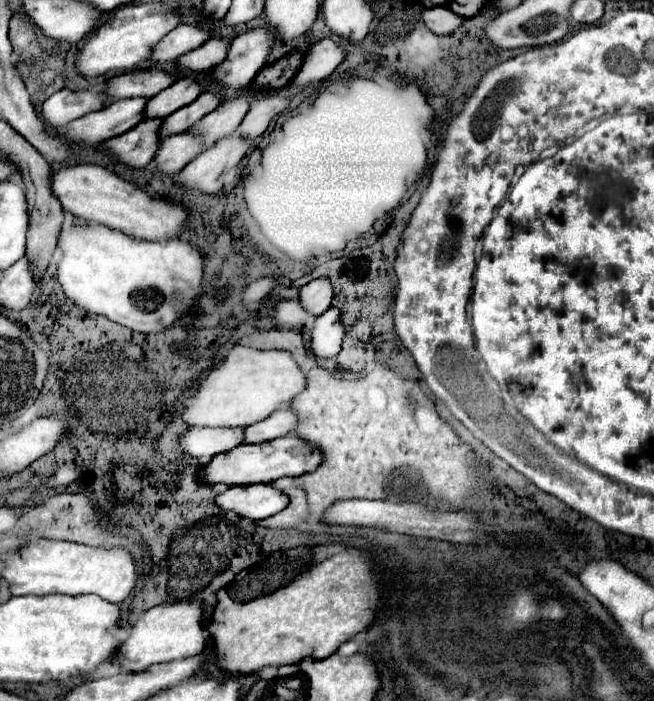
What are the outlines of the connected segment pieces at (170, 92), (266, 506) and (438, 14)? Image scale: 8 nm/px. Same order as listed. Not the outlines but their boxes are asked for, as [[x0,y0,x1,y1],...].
[[143,79,203,119],[215,483,289,521],[421,7,463,35]]

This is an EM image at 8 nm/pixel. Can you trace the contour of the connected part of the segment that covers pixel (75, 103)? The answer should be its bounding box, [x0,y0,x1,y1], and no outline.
[41,87,103,127]

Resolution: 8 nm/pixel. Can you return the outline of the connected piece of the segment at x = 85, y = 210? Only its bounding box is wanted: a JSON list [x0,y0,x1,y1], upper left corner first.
[51,165,187,241]

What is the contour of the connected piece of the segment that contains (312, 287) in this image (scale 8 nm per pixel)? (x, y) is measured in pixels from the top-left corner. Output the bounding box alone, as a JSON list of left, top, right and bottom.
[299,279,333,317]

